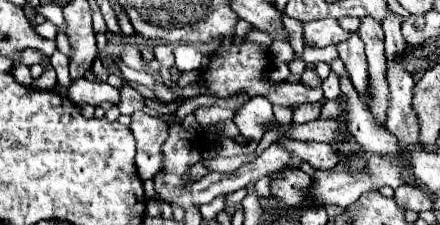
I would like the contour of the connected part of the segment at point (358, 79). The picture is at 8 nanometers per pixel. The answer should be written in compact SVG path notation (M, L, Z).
M352 34L350 40L342 42L336 46L338 48L338 56L344 62L354 88L368 98L370 96L370 78L368 78L368 62L366 62L366 54L364 54L364 42L360 42L360 38L356 34Z

